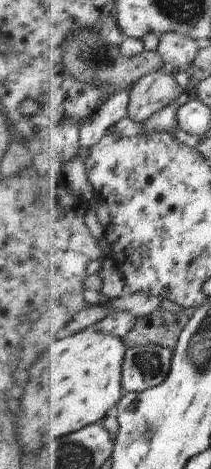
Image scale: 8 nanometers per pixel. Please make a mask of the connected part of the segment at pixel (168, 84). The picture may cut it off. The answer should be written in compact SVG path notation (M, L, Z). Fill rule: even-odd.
M165 70L148 74L133 89L129 116L138 123L144 123L177 102L184 94L182 85L173 74Z

